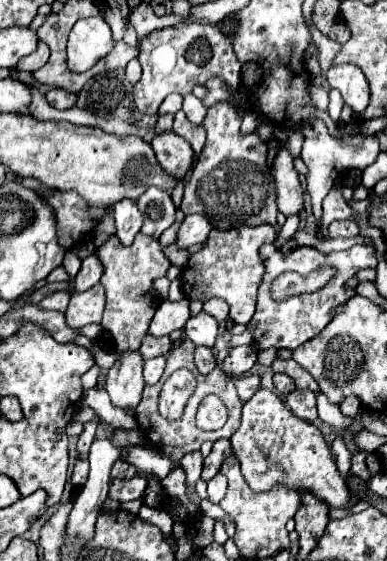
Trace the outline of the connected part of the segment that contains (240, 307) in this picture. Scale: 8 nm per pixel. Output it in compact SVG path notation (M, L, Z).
M267 223L259 227L237 227L237 229L213 229L203 249L189 255L187 265L181 273L181 289L187 299L207 301L213 297L225 299L231 307L229 317L235 323L247 325L255 313L257 289L265 273L263 261L259 259L259 247L275 241L275 229Z

